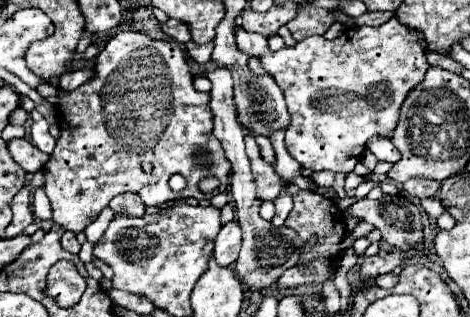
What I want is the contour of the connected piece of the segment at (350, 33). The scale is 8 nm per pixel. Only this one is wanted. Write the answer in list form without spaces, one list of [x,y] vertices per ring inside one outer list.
[[[395,16],[381,26],[359,26],[343,32],[335,40],[323,36],[311,36],[295,46],[285,46],[277,52],[271,52],[265,46],[265,36],[245,32],[243,28],[235,30],[239,50],[249,56],[259,56],[263,68],[275,78],[277,86],[283,90],[291,124],[285,132],[285,146],[289,154],[309,170],[331,170],[349,174],[349,152],[355,154],[355,134],[381,134],[391,136],[395,122],[399,120],[399,108],[407,92],[423,80],[429,64],[425,60],[425,50],[419,46],[417,36],[411,28],[401,24]]]

